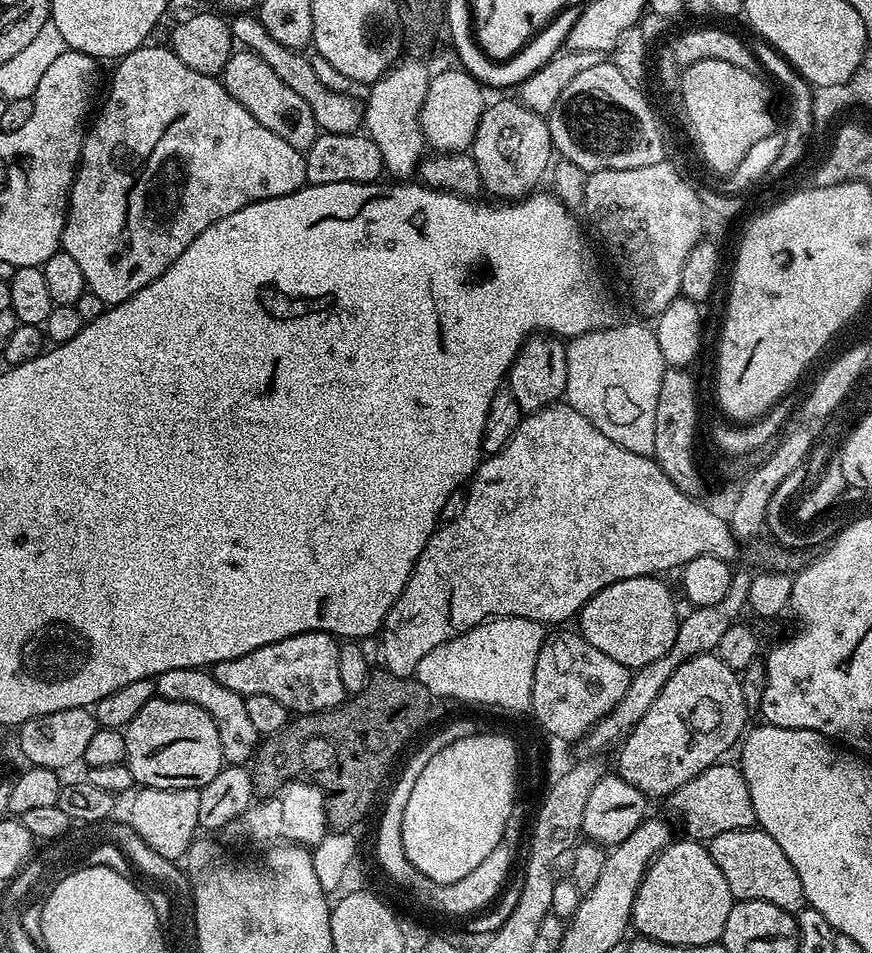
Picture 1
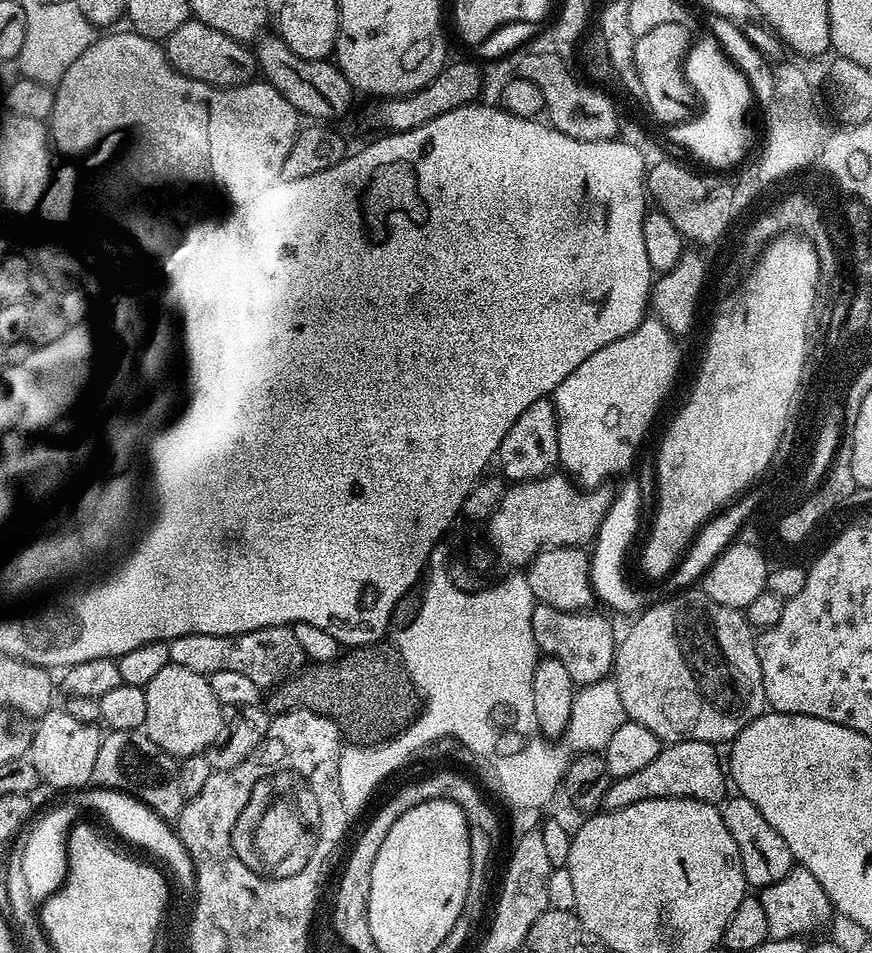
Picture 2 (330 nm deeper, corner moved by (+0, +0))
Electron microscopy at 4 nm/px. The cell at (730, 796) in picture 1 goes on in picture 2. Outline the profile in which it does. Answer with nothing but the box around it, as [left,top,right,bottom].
[603,740,726,812]

